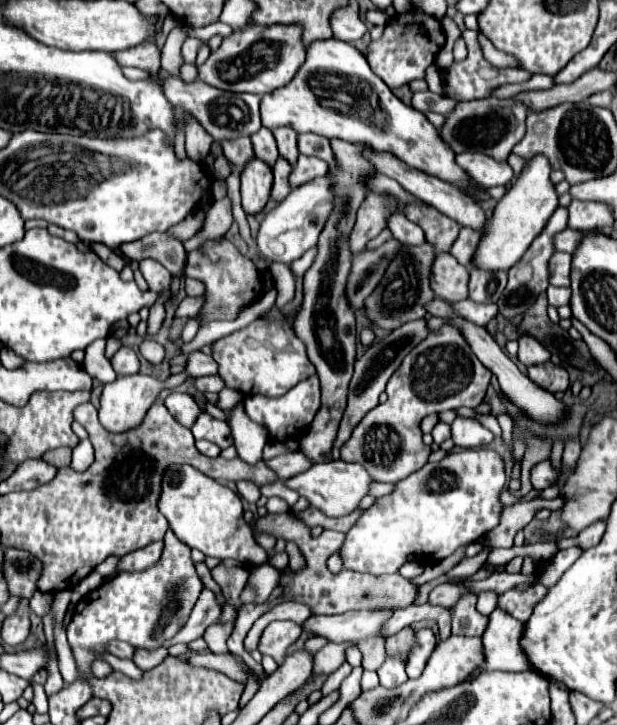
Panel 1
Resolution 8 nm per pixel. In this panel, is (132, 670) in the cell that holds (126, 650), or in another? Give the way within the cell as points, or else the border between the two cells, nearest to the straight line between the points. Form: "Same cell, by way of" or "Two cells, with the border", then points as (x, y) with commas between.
Two cells, with the border (106, 652), (113, 654), (114, 656), (118, 656), (118, 658), (121, 659), (132, 659)

